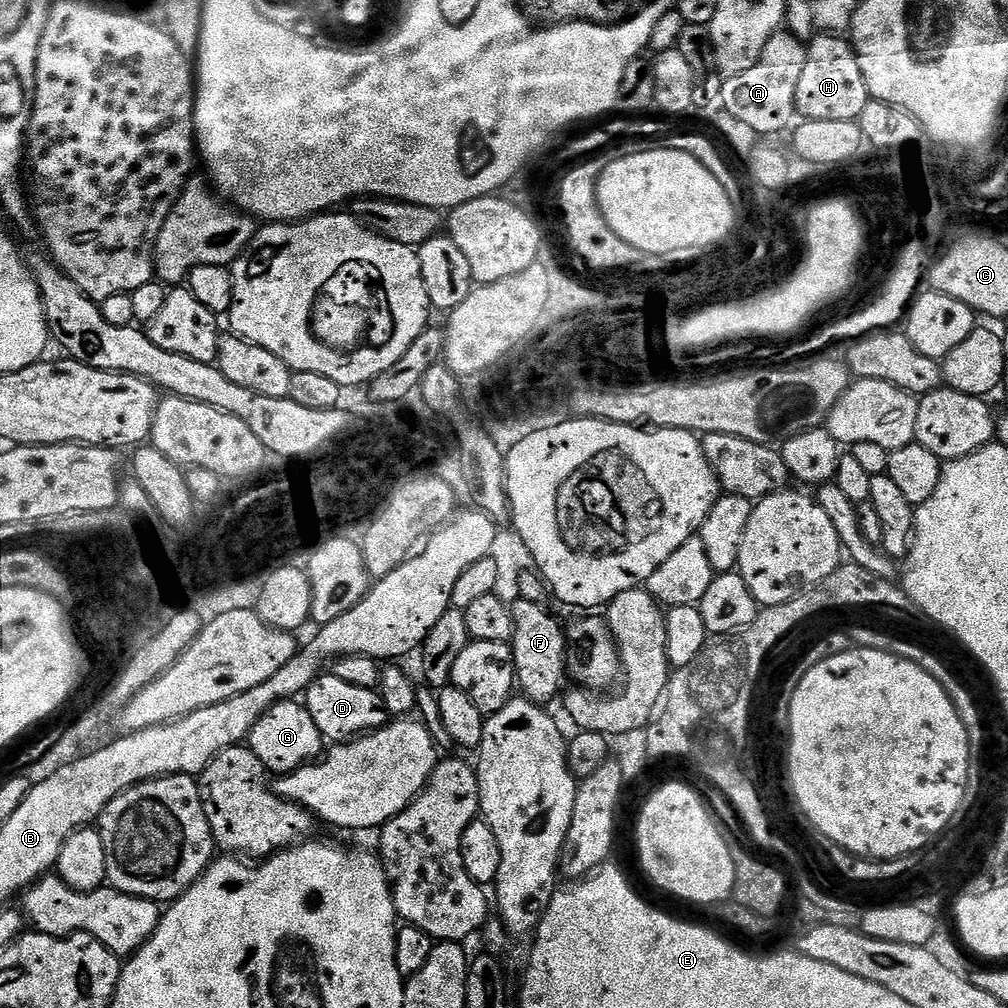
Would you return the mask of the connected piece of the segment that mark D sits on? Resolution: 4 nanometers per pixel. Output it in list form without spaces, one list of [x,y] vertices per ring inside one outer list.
[[[330,674],[316,677],[316,681],[304,693],[302,703],[328,742],[347,742],[384,727],[390,720],[377,689],[350,686],[350,682],[342,682],[342,678],[334,678]]]

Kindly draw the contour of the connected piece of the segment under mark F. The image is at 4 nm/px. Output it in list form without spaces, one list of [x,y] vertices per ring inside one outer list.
[[[516,598],[511,601],[512,631],[511,645],[516,667],[516,683],[523,699],[532,700],[538,705],[551,705],[556,695],[559,697],[560,683],[566,680],[566,661],[570,655],[570,645],[566,635],[565,625],[559,624],[544,604],[535,604]]]

